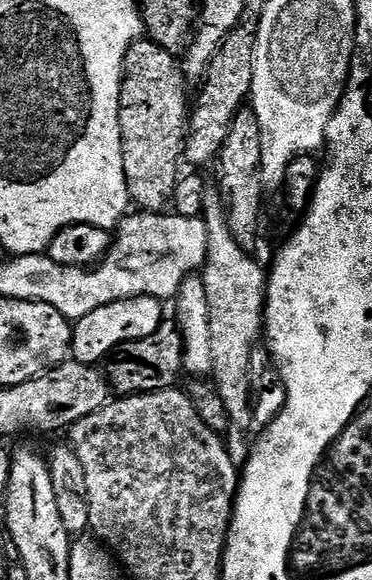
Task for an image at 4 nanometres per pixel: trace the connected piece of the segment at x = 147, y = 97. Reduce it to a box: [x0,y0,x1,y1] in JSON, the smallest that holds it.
[120,40,191,212]

